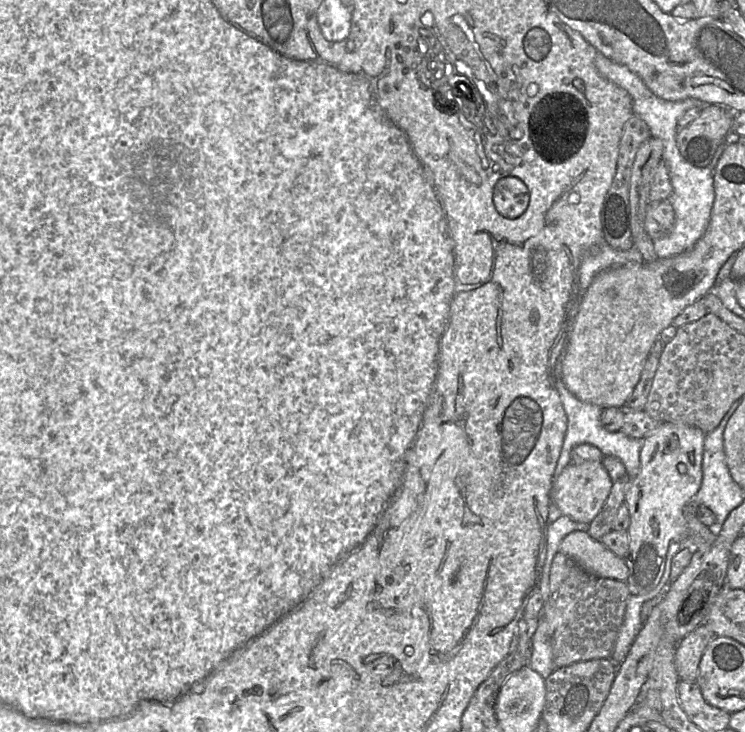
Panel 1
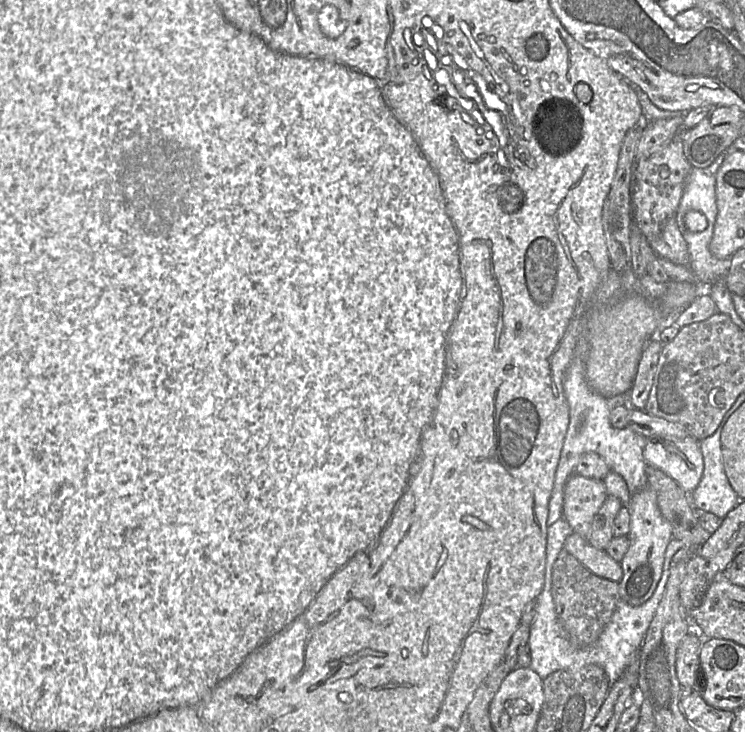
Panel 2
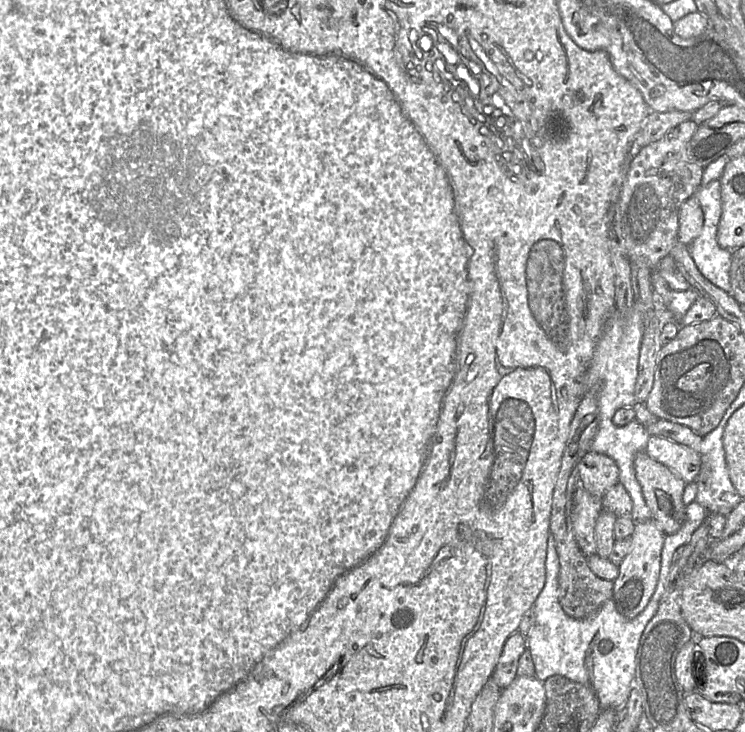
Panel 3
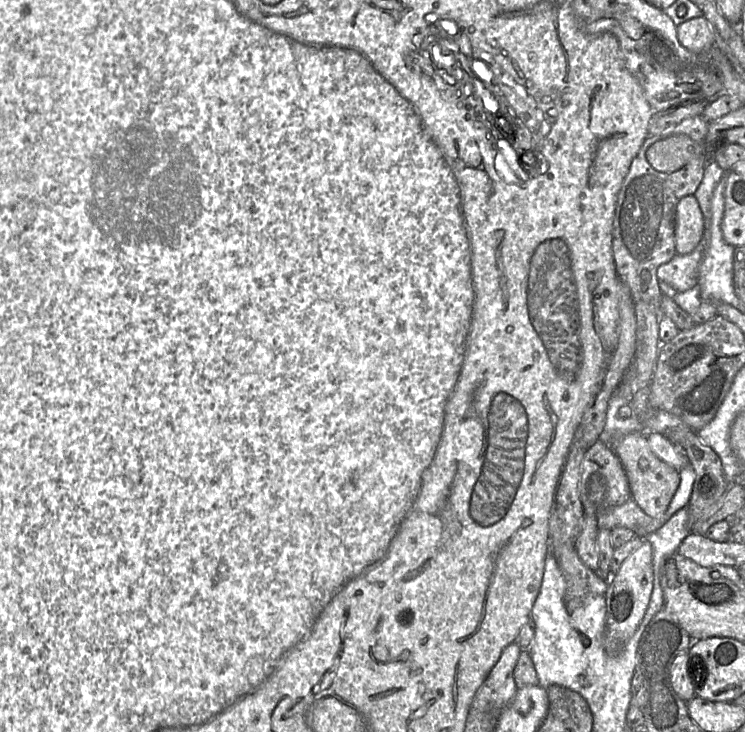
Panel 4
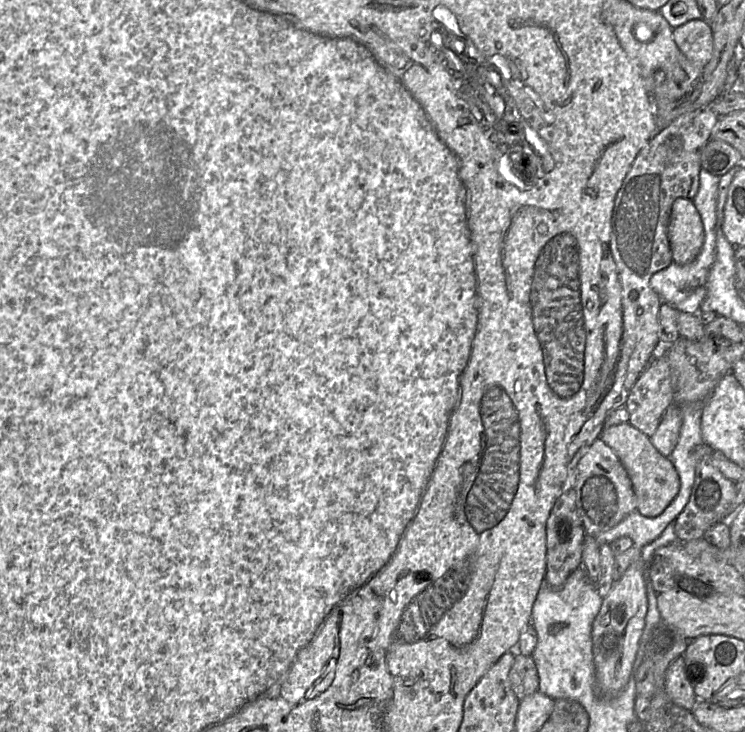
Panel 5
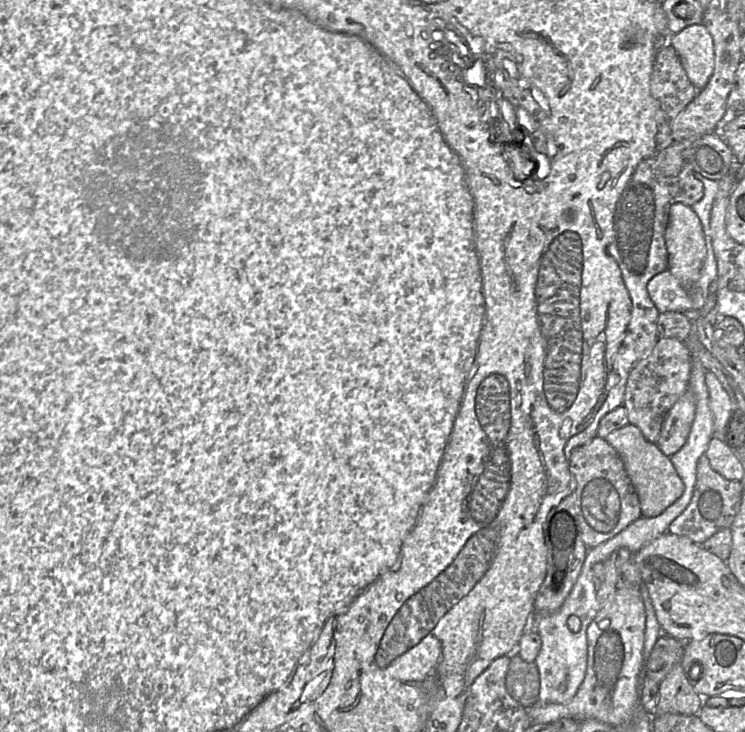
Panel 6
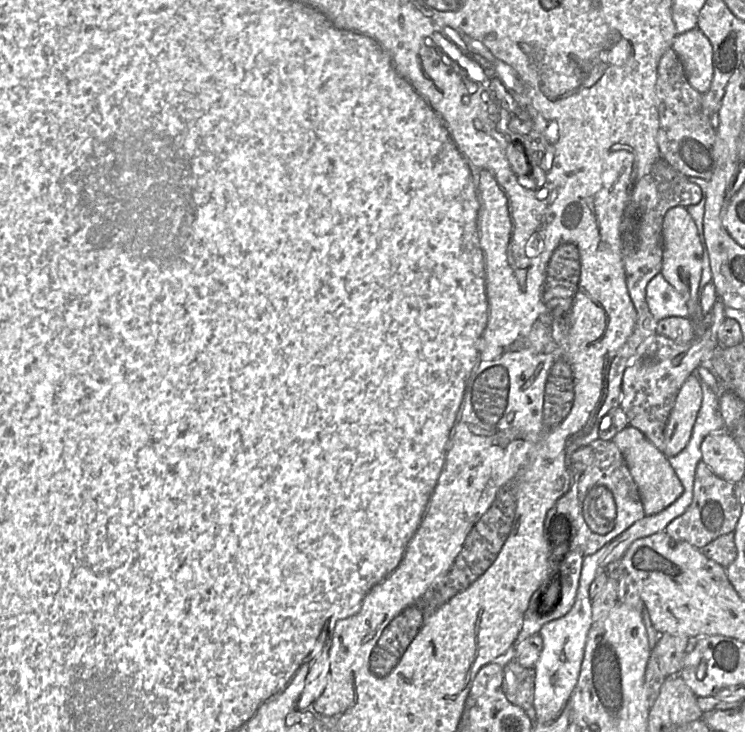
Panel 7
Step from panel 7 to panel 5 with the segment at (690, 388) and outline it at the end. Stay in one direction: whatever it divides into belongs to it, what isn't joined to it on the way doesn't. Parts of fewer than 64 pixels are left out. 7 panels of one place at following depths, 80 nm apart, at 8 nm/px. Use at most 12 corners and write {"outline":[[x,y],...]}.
{"outline":[[681,406],[664,413],[650,441],[670,458],[678,442]]}

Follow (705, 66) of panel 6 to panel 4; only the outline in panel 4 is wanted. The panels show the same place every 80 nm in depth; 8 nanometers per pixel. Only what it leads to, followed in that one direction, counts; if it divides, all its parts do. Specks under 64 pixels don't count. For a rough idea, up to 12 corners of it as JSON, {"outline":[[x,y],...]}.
{"outline":[[703,15],[679,24],[682,46],[701,52],[714,46]]}

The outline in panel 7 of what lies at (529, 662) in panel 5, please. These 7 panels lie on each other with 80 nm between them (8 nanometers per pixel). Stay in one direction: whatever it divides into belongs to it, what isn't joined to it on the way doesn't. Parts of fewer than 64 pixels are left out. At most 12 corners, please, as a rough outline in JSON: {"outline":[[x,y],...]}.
{"outline":[[515,656],[502,661],[507,700],[530,713],[535,669]]}

